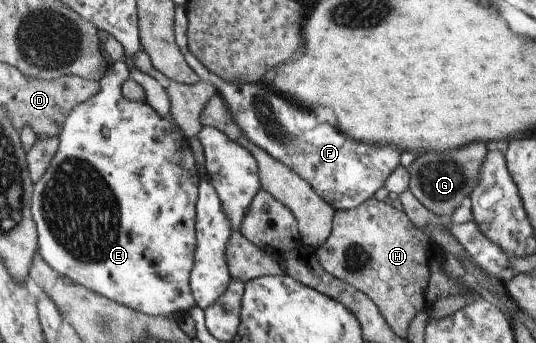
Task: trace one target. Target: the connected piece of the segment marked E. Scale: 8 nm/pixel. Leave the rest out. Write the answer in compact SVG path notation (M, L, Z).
M123 60L111 64L111 67L108 67L98 80L99 92L83 103L75 105L67 113L57 135L57 149L53 153L53 158L41 178L32 185L29 211L35 223L37 253L45 261L45 265L49 265L49 269L53 269L59 276L63 275L76 285L81 285L83 289L89 289L133 311L149 316L173 315L177 311L187 312L189 307L195 306L193 295L189 291L189 273L193 266L196 247L194 206L197 198L197 177L193 171L195 159L193 159L193 153L189 149L186 137L172 119L159 117L145 101L131 102L124 99L121 88L127 77L130 77L130 74Z

